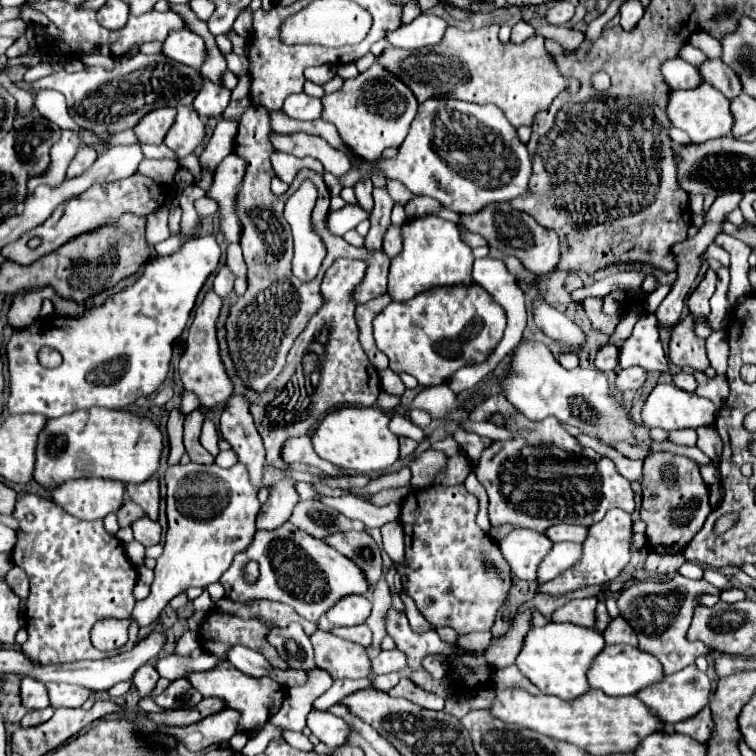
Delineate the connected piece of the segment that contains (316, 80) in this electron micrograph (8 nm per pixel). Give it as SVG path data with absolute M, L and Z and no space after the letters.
M321 66L321 68L307 68L305 70L305 78L313 84L327 84L331 78L335 76L335 68L333 66Z

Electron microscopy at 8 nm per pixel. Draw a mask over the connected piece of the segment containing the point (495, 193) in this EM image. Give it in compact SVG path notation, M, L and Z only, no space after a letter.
M427 100L425 104L419 106L417 118L413 120L411 130L409 130L405 142L401 144L399 156L397 156L397 158L389 158L389 160L383 158L375 160L375 162L363 162L359 168L351 168L345 176L341 176L339 182L341 182L341 186L351 186L351 188L353 188L357 182L361 182L361 180L365 180L365 178L371 178L375 170L377 170L383 178L403 182L403 184L405 184L413 194L417 194L417 196L431 196L431 198L439 200L445 208L449 208L449 210L453 210L453 212L459 212L459 214L475 214L475 212L481 212L481 210L483 210L485 206L489 206L489 204L495 204L495 202L509 202L509 200L513 200L513 198L525 194L525 192L527 192L527 182L529 182L529 178L531 178L531 158L529 158L529 152L527 152L525 144L519 140L517 130L505 120L505 114L503 114L497 106L493 106L493 104L469 104L469 102L459 102L459 100Z

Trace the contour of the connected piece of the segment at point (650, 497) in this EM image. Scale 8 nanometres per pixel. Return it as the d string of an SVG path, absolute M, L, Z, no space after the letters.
M651 452L643 460L643 504L641 520L647 524L647 542L663 542L673 548L677 542L677 552L703 528L709 516L709 494L707 484L699 474L695 460L685 456L675 456L669 452Z

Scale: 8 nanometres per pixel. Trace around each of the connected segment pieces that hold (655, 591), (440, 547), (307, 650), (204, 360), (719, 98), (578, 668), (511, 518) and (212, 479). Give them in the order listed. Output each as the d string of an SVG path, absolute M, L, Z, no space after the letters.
M675 574L671 580L643 580L623 588L617 594L619 614L631 624L639 638L639 648L653 652L665 668L665 674L675 674L695 662L699 656L707 656L711 648L701 642L687 642L685 634L693 618L693 610L699 606L703 594L720 595L721 590L707 580L691 580Z
M463 484L457 486L429 486L411 490L399 512L399 522L405 534L405 562L395 562L395 570L401 576L403 590L415 600L419 612L435 626L451 626L459 634L491 630L497 610L505 604L513 578L511 566L503 558L497 542L489 538L475 522L477 496L469 494Z
M291 624L289 628L271 628L267 640L277 648L279 656L295 670L313 670L317 668L313 646L309 636L303 632L301 624Z
M209 290L205 294L203 302L199 304L199 308L195 310L195 318L189 328L187 346L185 346L185 352L179 362L179 378L181 378L183 386L199 396L205 410L221 406L233 394L233 382L227 376L227 370L225 370L225 366L221 362L221 354L219 354L219 342L217 342L219 310L221 310L221 298L213 290Z
M703 84L701 88L675 90L675 92L671 92L667 116L669 116L671 124L675 128L687 132L693 142L707 142L707 140L713 140L713 138L731 136L731 130L733 130L733 114L731 114L729 104L731 102L717 88L713 88L709 84Z
M549 622L547 626L533 628L527 634L523 650L517 656L517 666L543 694L553 694L563 700L575 700L589 690L587 670L603 648L605 640L595 628L585 628L569 622Z
M503 394L485 398L469 416L481 422L495 412L501 412L507 418L507 428L521 432L521 436L511 442L493 442L479 460L477 480L489 492L491 526L509 522L517 528L545 532L561 522L591 526L613 506L625 512L635 510L631 482L617 472L609 458L581 446L557 420L549 418L541 424L533 424L525 420Z
M175 464L165 472L167 484L167 520L169 530L165 534L165 550L157 558L155 580L151 584L149 598L141 600L133 608L131 620L153 622L173 596L189 586L209 586L219 582L223 572L231 566L239 552L245 552L255 536L255 518L261 502L257 492L261 486L253 486L245 464L231 468L219 468L217 464Z

